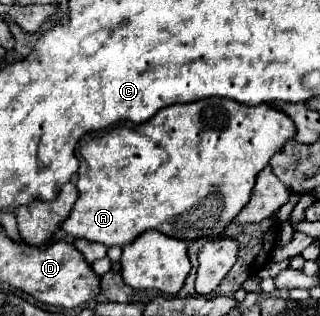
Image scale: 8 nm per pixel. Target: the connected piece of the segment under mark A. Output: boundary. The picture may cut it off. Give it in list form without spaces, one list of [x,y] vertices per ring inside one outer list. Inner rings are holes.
[[[206,98],[206,100],[198,100],[198,102],[192,102],[192,104],[172,104],[172,106],[166,106],[162,108],[154,118],[150,118],[148,122],[144,124],[132,124],[132,122],[120,122],[118,126],[110,128],[110,130],[104,130],[104,132],[92,132],[92,134],[86,134],[82,138],[82,142],[78,144],[78,158],[80,158],[80,170],[78,170],[78,200],[68,216],[68,220],[62,224],[62,230],[74,238],[86,238],[90,242],[100,242],[104,244],[106,248],[110,246],[126,246],[130,244],[134,238],[138,238],[138,234],[146,232],[146,230],[158,230],[166,236],[172,236],[172,238],[180,238],[184,242],[192,242],[192,240],[198,240],[198,238],[204,238],[204,240],[210,240],[210,238],[216,238],[224,232],[224,228],[234,220],[234,216],[242,210],[242,206],[248,204],[250,200],[250,192],[254,188],[254,182],[256,182],[256,176],[258,172],[270,162],[270,158],[286,144],[286,140],[294,138],[294,122],[290,122],[290,118],[272,108],[272,106],[242,106],[240,102],[236,102],[236,108],[234,108],[234,100],[230,98]]]

